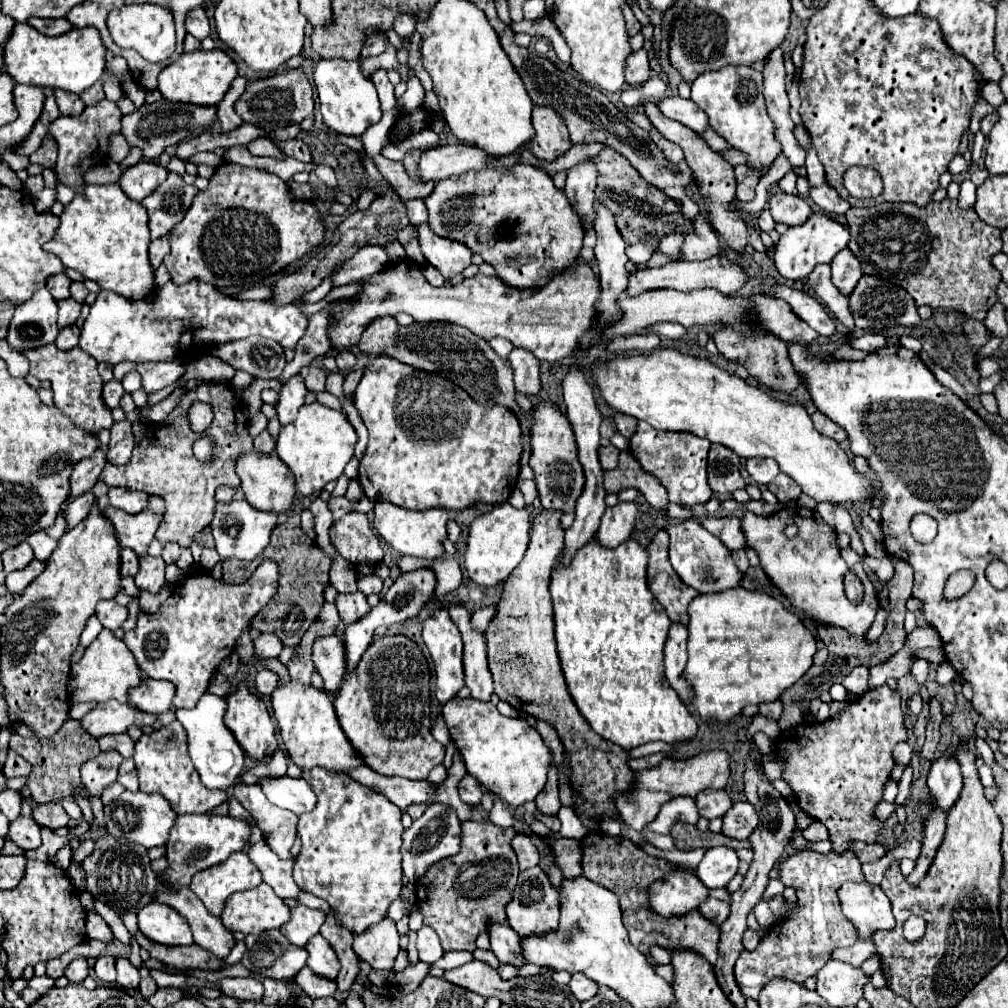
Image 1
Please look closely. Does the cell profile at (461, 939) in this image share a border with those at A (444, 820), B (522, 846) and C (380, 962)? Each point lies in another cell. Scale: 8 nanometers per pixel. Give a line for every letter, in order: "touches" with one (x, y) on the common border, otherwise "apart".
A: touches (446, 857)
B: touches (514, 851)
C: apart

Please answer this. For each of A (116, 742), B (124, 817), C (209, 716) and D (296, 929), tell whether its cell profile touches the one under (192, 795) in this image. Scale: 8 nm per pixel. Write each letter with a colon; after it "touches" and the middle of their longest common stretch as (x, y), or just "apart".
A: touches (134, 750)
B: touches (163, 797)
C: touches (192, 762)
D: apart

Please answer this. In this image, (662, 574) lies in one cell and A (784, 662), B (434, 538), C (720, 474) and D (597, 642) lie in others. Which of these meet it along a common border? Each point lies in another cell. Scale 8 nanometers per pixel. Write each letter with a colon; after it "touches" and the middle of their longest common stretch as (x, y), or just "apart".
A: touches (687, 608)
B: apart
C: apart
D: touches (650, 591)

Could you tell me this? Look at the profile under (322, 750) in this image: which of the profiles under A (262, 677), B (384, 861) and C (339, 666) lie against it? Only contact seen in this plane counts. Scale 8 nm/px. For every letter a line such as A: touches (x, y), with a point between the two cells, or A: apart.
A: touches (274, 687)
B: touches (326, 768)
C: touches (326, 693)

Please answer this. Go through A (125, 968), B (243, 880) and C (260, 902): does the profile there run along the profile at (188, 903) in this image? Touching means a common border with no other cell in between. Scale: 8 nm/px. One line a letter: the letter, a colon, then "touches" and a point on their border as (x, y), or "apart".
A: apart
B: touches (202, 903)
C: touches (224, 925)

